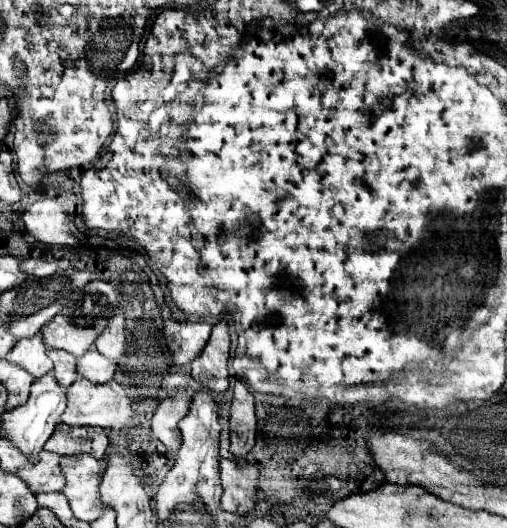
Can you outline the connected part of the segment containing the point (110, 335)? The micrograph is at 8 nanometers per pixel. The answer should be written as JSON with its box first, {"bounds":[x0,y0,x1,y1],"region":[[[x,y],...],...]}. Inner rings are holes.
{"bounds":[95,315,127,359],"region":[[[113,315],[103,333],[97,337],[95,347],[101,355],[109,359],[119,359],[125,353],[125,341],[127,341],[125,321],[121,315]]]}

